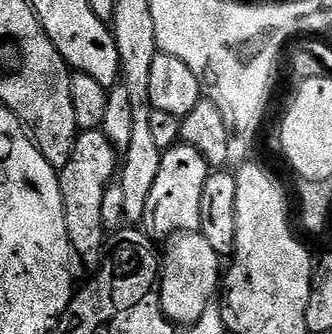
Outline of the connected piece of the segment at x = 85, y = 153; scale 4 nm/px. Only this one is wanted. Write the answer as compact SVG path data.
M103 129L85 130L77 133L74 152L70 152L69 162L58 173L66 216L66 232L72 242L72 249L78 252L79 257L80 254L84 257L86 265L92 266L91 268L99 267L102 262L102 251L106 246L102 196L106 196L106 188L113 185L117 177L118 151L112 147Z

